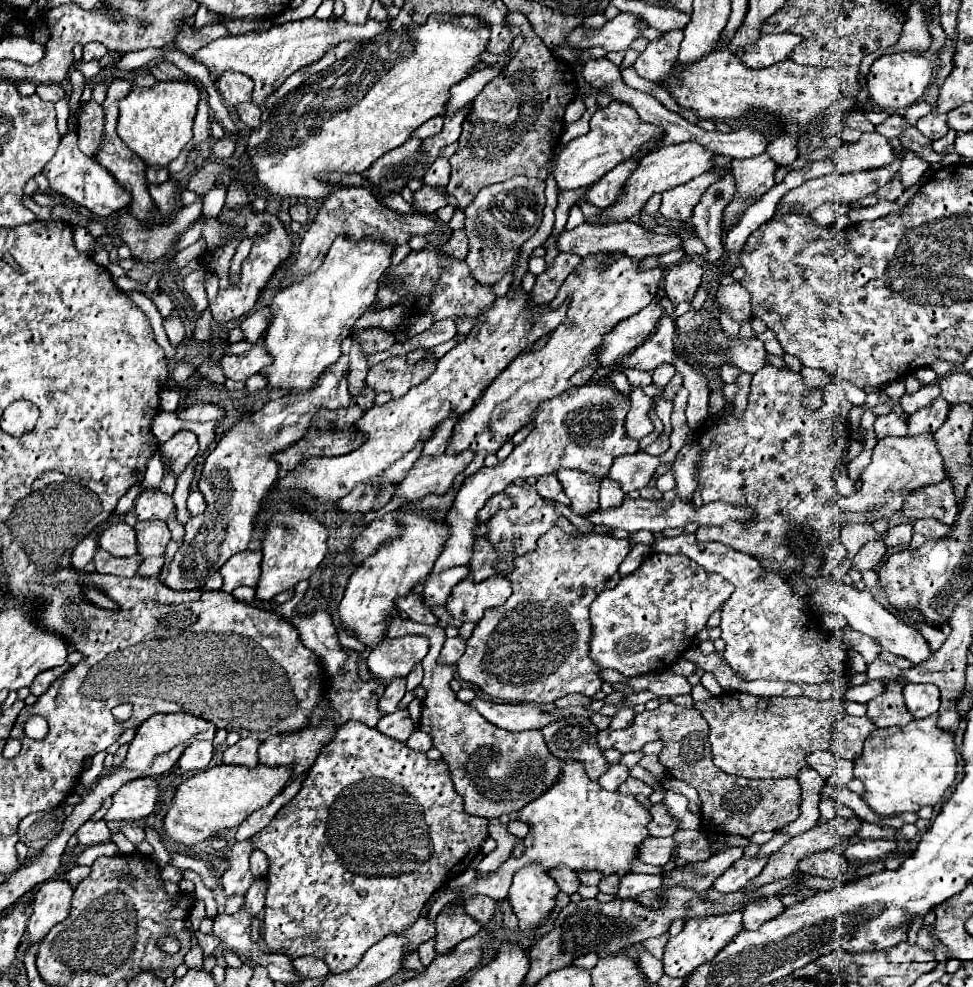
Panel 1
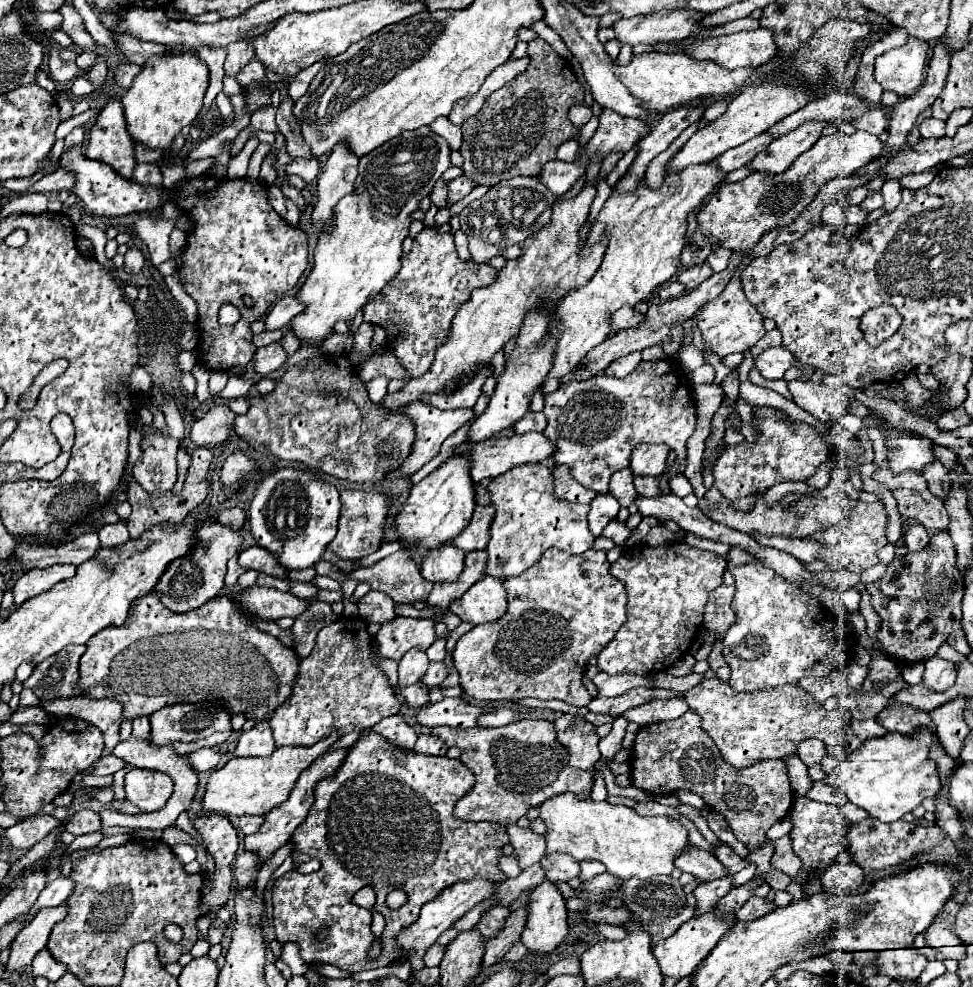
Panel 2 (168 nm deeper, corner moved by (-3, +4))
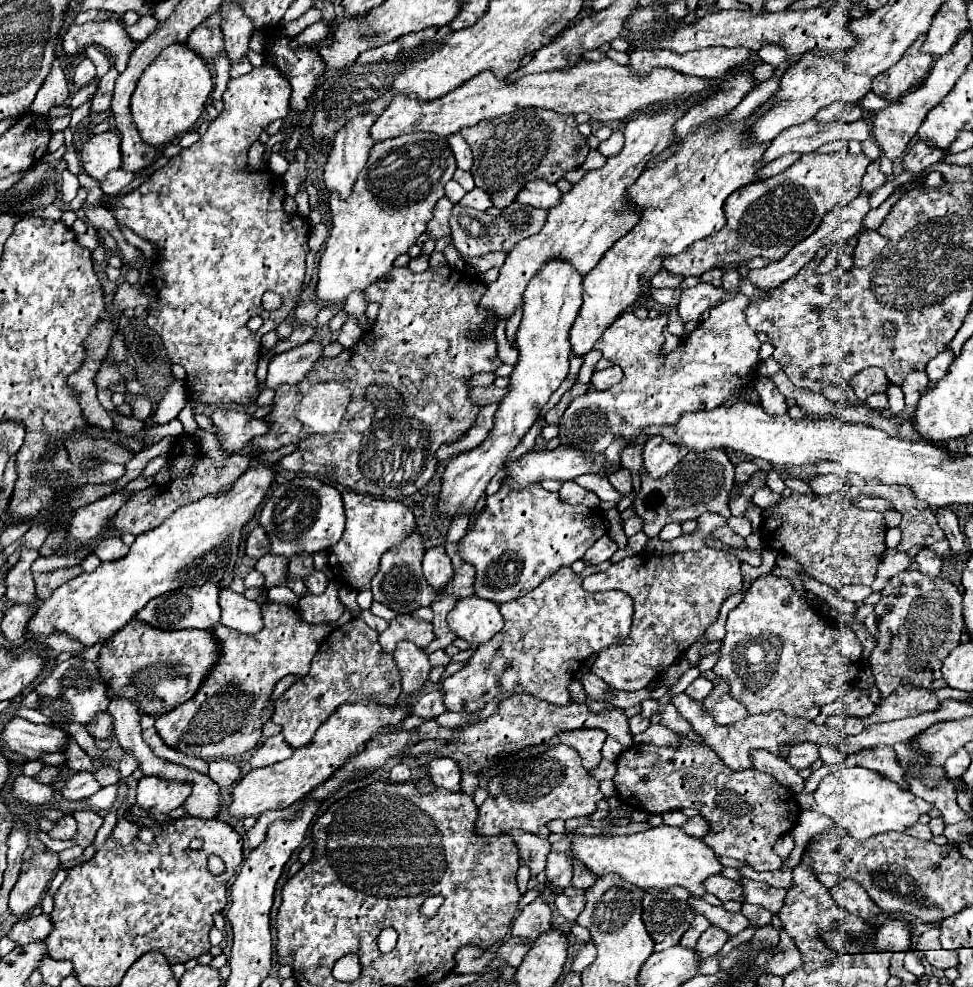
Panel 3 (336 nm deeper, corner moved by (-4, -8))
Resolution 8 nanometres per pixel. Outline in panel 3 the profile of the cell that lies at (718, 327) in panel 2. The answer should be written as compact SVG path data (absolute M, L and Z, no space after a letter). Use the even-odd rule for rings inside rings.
M741 292L719 302L711 308L709 318L685 338L687 342L681 342L679 350L671 354L661 354L667 314L655 320L639 320L633 312L621 314L597 340L595 348L621 366L625 378L605 392L589 390L577 396L559 420L559 440L585 454L603 454L607 462L595 474L609 478L621 470L621 452L631 444L631 438L641 444L649 440L649 434L641 432L643 428L675 426L685 412L717 408L723 398L745 386L749 378L755 378L761 342L745 322L743 310L747 304L749 298Z

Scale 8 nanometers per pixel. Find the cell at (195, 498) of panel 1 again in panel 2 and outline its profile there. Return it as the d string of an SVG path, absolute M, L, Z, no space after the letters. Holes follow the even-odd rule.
M228 508L228 510L220 512L218 520L224 526L232 526L232 530L242 530L242 526L246 522L246 512L242 508Z

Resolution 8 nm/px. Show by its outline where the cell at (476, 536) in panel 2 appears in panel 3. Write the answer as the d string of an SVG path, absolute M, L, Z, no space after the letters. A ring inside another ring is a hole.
M447 542L445 544L447 548L447 554L453 562L453 570L455 570L455 580L451 582L451 586L445 588L445 592L449 594L457 594L457 598L465 598L465 596L473 596L473 582L475 582L475 570L473 570L473 564L465 562L461 556L459 556L459 548L457 548L457 542Z

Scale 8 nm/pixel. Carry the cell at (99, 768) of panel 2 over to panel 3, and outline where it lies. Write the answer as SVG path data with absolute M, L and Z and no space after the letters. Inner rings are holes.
M77 772L77 774L71 774L65 780L65 786L63 786L61 794L67 800L83 800L83 798L95 794L101 788L103 786L97 782L97 778L95 778L93 772Z

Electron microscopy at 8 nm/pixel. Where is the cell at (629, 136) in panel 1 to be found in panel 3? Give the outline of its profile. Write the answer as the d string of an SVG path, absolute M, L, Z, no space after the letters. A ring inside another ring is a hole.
M533 180L521 190L521 194L517 196L517 202L549 210L561 202L561 196L563 194L555 184L547 180Z

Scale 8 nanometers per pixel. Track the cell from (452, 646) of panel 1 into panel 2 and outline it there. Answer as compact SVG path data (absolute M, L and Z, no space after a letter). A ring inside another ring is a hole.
M430 662L430 668L428 668L426 676L422 678L422 682L424 682L424 686L440 686L444 678L446 678L446 664Z

